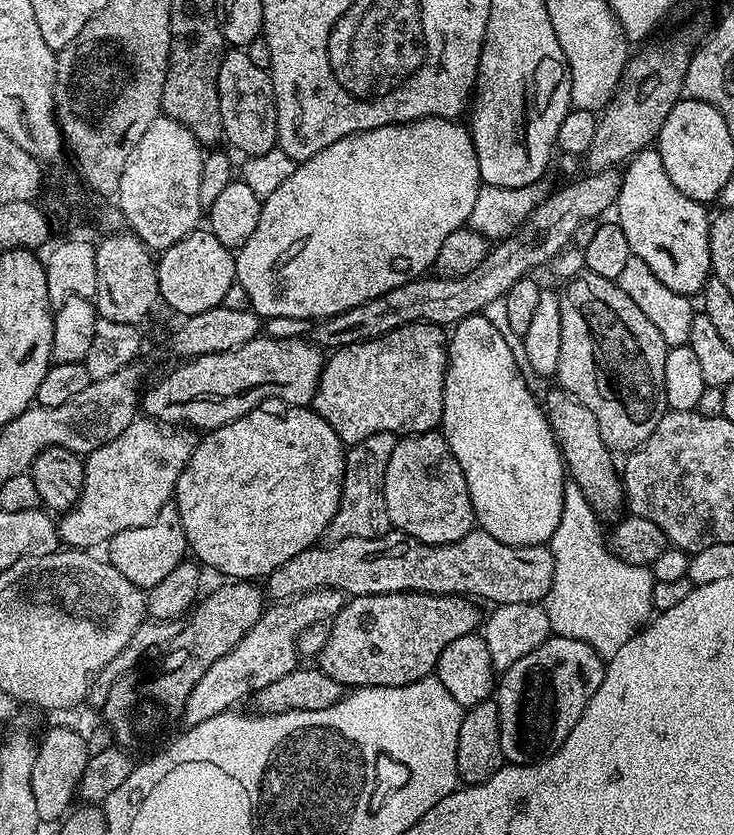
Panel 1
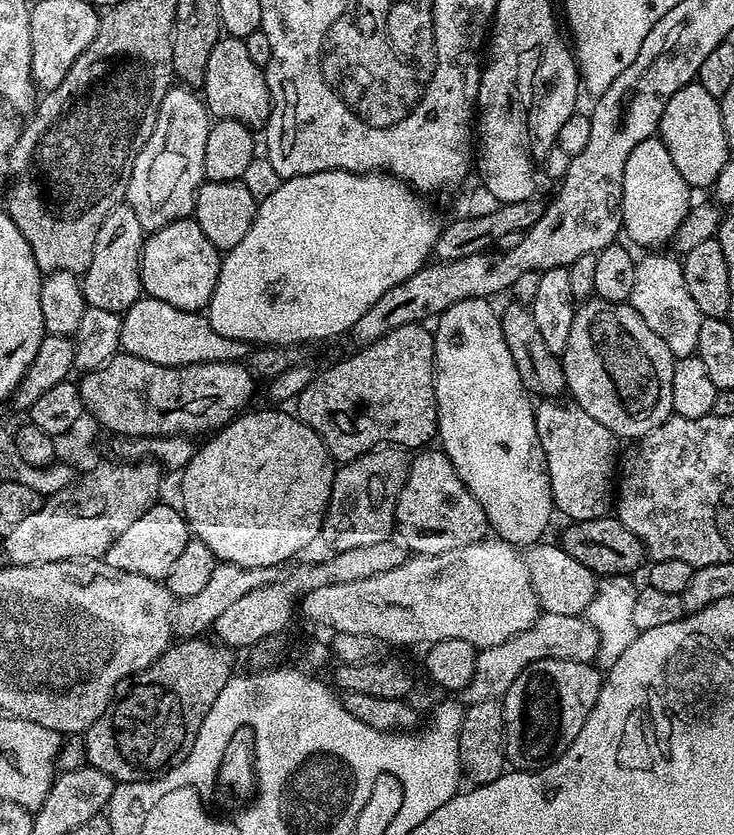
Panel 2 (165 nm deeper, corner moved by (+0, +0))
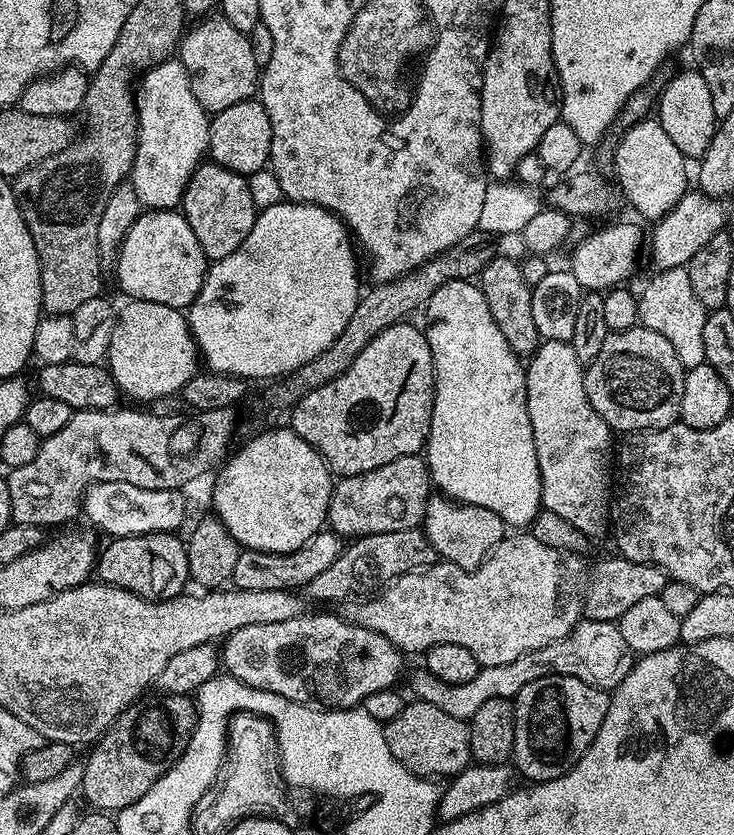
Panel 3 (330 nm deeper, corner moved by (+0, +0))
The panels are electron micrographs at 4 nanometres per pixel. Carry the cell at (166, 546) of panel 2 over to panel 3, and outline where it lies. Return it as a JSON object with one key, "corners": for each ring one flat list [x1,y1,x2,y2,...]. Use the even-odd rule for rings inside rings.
{"corners":[[155,532,137,536,118,536,107,541,108,545,99,549,95,575,105,584,112,584,127,592,133,592,143,600,172,600,185,591,184,583,189,583,188,549,183,539,173,532]]}

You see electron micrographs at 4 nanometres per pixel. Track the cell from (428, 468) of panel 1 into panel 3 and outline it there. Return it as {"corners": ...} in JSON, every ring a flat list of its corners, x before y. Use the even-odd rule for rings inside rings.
{"corners":[[436,494,424,507,422,531,441,561,471,570,487,560,489,554,501,544,506,535,506,525,498,514,494,514,494,510,461,504,459,500,449,500,443,494]]}

